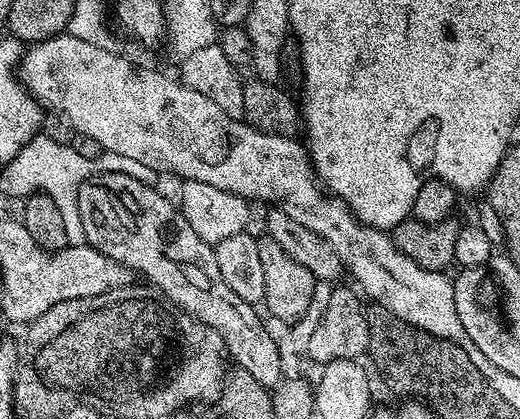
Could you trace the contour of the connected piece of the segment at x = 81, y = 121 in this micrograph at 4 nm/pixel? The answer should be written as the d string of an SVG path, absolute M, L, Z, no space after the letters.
M62 34L59 36L50 36L51 41L61 44L61 72L63 72L63 96L71 96L71 106L69 108L57 107L56 113L59 113L65 120L79 132L83 132L87 137L97 142L102 148L102 151L106 153L115 154L119 157L125 157L133 161L143 160L151 166L161 166L161 168L173 168L173 170L179 170L179 172L185 172L185 174L191 174L191 176L197 176L197 178L203 178L207 182L213 182L213 184L219 184L223 190L235 193L240 199L248 200L259 200L261 202L269 202L272 207L277 207L281 211L285 212L287 216L290 216L292 220L299 222L299 226L303 226L314 236L323 238L331 246L331 250L335 250L335 254L339 254L344 271L350 272L351 275L357 279L356 287L360 289L366 297L370 296L373 301L376 302L380 307L386 308L389 312L395 313L399 318L403 318L411 326L423 329L424 332L430 332L432 336L439 337L440 340L450 340L452 344L455 344L455 338L453 336L459 336L464 334L463 322L459 322L459 314L455 310L455 298L453 297L453 280L446 275L445 272L432 272L427 270L423 266L416 264L411 258L407 258L407 254L403 254L393 244L393 237L388 231L380 228L372 228L366 224L362 224L360 220L352 210L350 210L348 203L339 199L335 195L330 195L328 191L323 187L320 180L317 179L312 167L311 161L307 155L306 149L301 146L298 139L289 136L275 135L271 133L265 133L251 127L251 125L245 123L242 119L229 120L225 113L215 102L212 102L211 98L204 97L197 90L191 90L185 84L182 84L176 77L164 76L164 74L153 68L145 68L143 66L135 69L134 62L127 56L121 56L117 52L111 52L107 50L105 46L96 45L93 43L87 43L83 40L79 40L71 35Z

